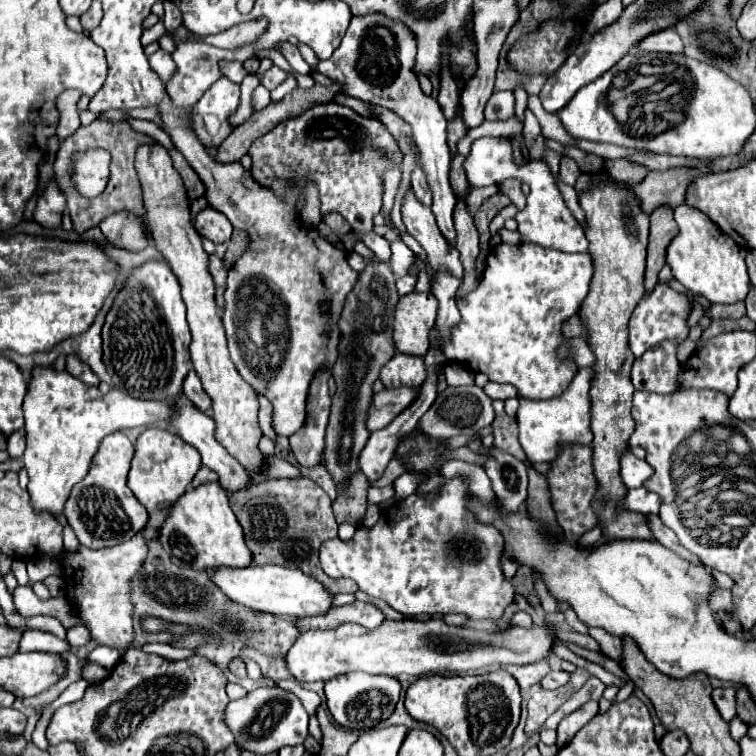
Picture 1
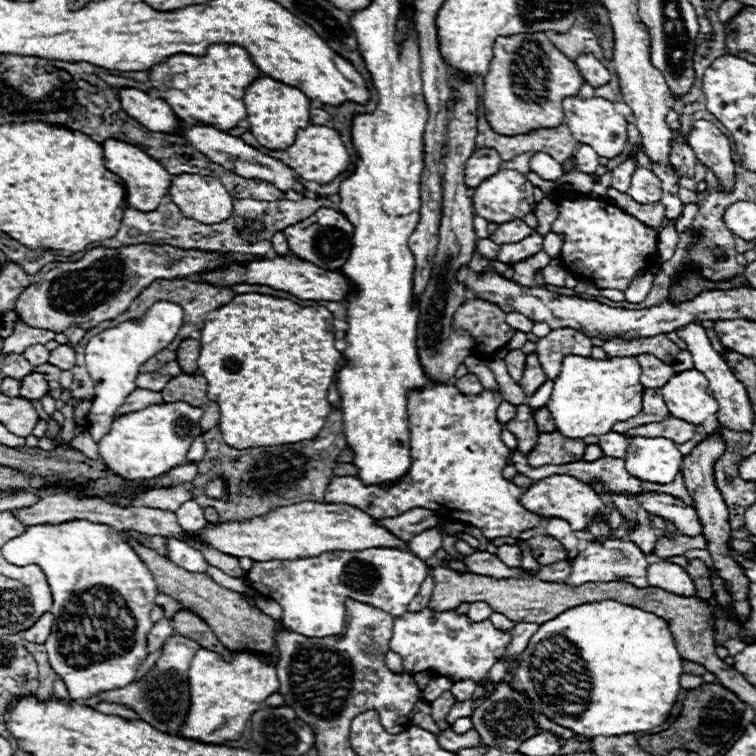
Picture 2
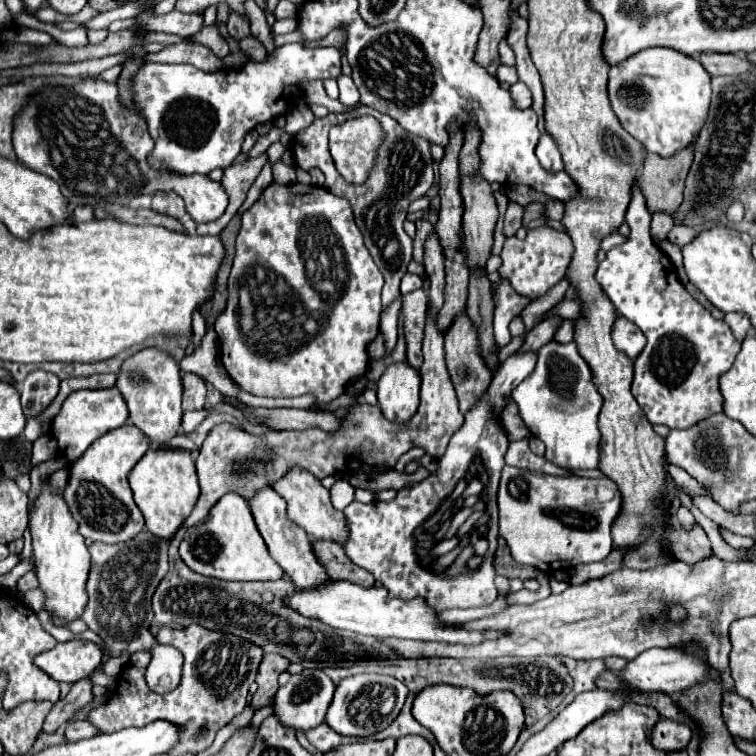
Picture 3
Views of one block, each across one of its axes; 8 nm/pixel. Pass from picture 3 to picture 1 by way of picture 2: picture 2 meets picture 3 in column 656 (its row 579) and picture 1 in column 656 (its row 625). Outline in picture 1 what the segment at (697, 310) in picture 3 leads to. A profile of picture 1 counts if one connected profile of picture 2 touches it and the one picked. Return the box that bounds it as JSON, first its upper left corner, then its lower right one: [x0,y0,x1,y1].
[630,284,692,356]

